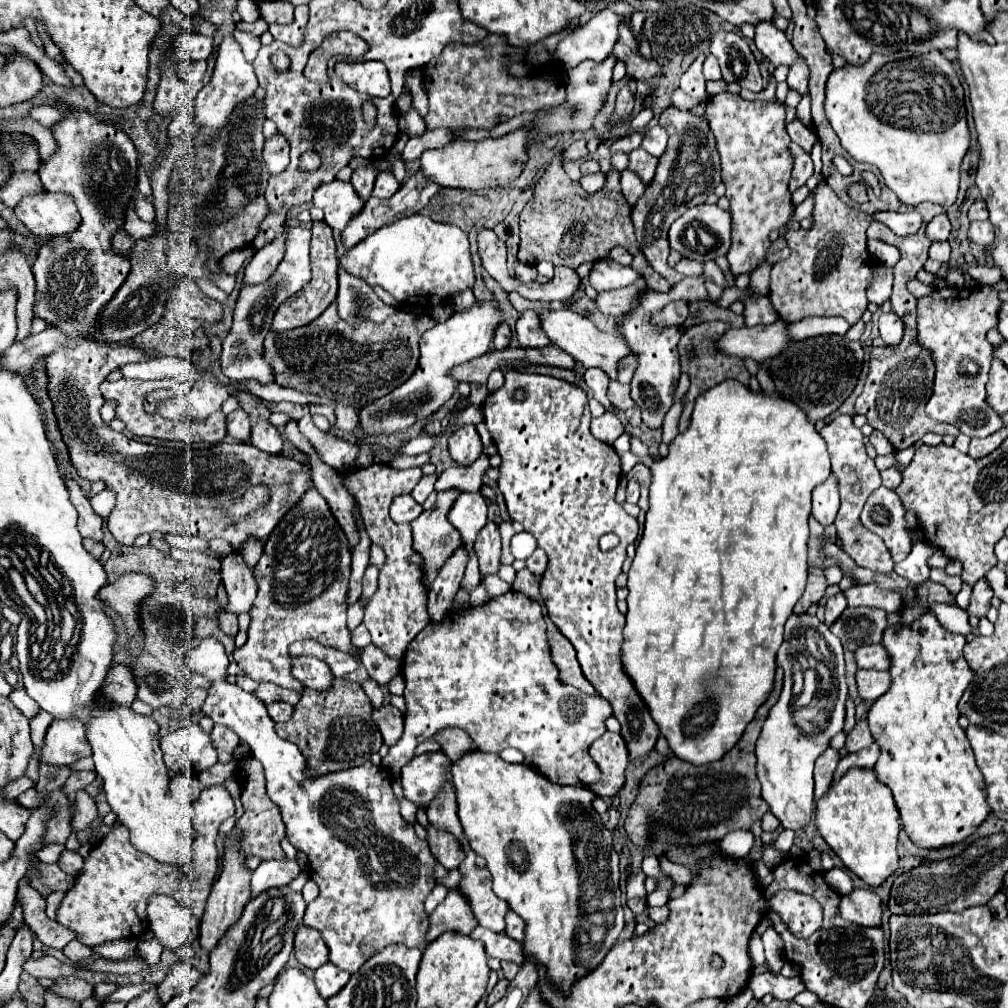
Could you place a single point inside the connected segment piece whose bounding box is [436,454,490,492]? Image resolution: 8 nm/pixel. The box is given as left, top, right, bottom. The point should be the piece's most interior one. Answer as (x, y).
(464, 478)

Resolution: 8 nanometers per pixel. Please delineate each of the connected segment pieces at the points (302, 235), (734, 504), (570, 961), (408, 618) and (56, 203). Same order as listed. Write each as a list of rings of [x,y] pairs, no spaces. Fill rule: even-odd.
[[[292,224],[286,230],[286,236],[292,236],[286,240],[286,252],[284,260],[280,262],[274,276],[260,284],[246,288],[236,304],[234,310],[234,326],[230,328],[228,336],[222,342],[222,372],[230,380],[256,380],[262,386],[274,382],[274,372],[270,364],[264,360],[264,338],[270,330],[270,322],[278,306],[298,294],[310,280],[310,260],[308,260],[308,248],[310,248],[310,230],[302,224]]]
[[[720,382],[704,396],[696,398],[692,420],[686,432],[678,434],[670,442],[668,456],[660,464],[652,464],[652,484],[650,484],[650,510],[646,514],[644,534],[636,548],[632,568],[628,572],[628,614],[624,628],[624,646],[622,646],[622,664],[626,674],[632,678],[636,690],[644,698],[654,722],[660,726],[660,732],[666,736],[672,752],[696,766],[720,760],[742,736],[748,722],[754,718],[758,706],[768,698],[774,684],[776,670],[776,652],[782,644],[782,632],[788,616],[794,610],[794,604],[804,592],[806,586],[806,554],[808,554],[808,516],[810,516],[810,496],[814,486],[824,482],[830,476],[830,458],[826,442],[820,432],[808,422],[804,410],[794,402],[780,398],[772,392],[754,392],[740,382]]]
[[[468,750],[450,768],[452,782],[458,796],[458,818],[464,826],[464,834],[476,854],[486,860],[486,868],[494,878],[496,896],[504,898],[524,922],[526,938],[524,952],[534,956],[536,962],[548,968],[548,980],[558,984],[564,992],[570,990],[572,982],[592,972],[614,946],[618,934],[624,926],[624,914],[616,914],[614,924],[608,928],[606,942],[594,944],[592,948],[582,946],[582,960],[576,958],[576,926],[580,916],[580,882],[576,870],[576,858],[572,852],[572,838],[612,838],[612,832],[604,826],[600,814],[594,810],[592,802],[596,794],[588,788],[572,788],[550,782],[526,764],[510,764],[502,760],[500,754],[488,754],[484,750]]]
[[[372,464],[368,468],[356,466],[356,470],[348,468],[340,472],[340,478],[360,506],[362,522],[366,526],[370,542],[382,546],[386,552],[384,566],[379,571],[378,590],[366,608],[364,624],[372,634],[372,642],[384,654],[388,654],[390,658],[402,658],[410,640],[430,622],[427,610],[429,590],[424,582],[422,566],[410,562],[410,556],[416,552],[412,548],[412,528],[410,524],[394,524],[388,516],[388,508],[394,496],[410,494],[414,490],[414,486],[422,478],[422,470],[418,466],[396,470],[386,464]]]
[[[42,190],[24,196],[14,208],[16,218],[36,236],[62,236],[80,226],[80,214],[72,198],[62,192]]]

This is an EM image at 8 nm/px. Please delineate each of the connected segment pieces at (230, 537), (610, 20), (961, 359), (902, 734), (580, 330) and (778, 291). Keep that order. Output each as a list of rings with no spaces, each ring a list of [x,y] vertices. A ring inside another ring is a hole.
[[[76,342],[74,348],[56,350],[46,358],[46,368],[50,374],[48,392],[54,402],[56,418],[70,450],[70,460],[78,474],[90,482],[104,480],[108,488],[116,490],[116,508],[112,536],[126,546],[132,546],[140,534],[170,532],[188,534],[210,542],[212,538],[224,538],[230,542],[232,550],[238,552],[250,536],[258,536],[266,542],[270,532],[278,526],[280,518],[300,502],[308,486],[314,488],[312,472],[308,464],[296,462],[294,458],[282,454],[264,454],[252,444],[228,444],[220,442],[210,448],[178,450],[154,444],[142,444],[126,438],[122,432],[112,432],[108,424],[100,418],[100,408],[104,404],[98,386],[104,378],[122,364],[148,358],[146,354],[124,346],[124,344],[98,344],[98,342]],[[254,484],[270,486],[270,504],[252,518],[240,520],[240,524],[226,524],[224,514],[216,512],[220,504],[240,496]]]
[[[602,10],[594,14],[586,24],[578,26],[570,32],[556,48],[556,60],[564,64],[564,68],[574,68],[584,60],[602,62],[608,54],[612,54],[614,42],[618,38],[618,22],[620,16]]]
[[[990,284],[976,288],[940,288],[934,290],[932,296],[918,300],[918,342],[932,350],[936,362],[936,380],[934,394],[926,404],[926,414],[934,420],[944,420],[948,424],[958,426],[970,438],[986,438],[1004,426],[1002,416],[994,414],[994,410],[986,402],[986,382],[988,370],[994,356],[994,346],[988,342],[986,334],[996,328],[998,312],[1000,312],[1000,296],[998,290]]]
[[[926,612],[912,624],[894,624],[884,630],[882,646],[890,656],[892,686],[868,710],[868,726],[874,742],[880,746],[880,758],[874,764],[876,778],[886,784],[896,800],[902,828],[912,842],[922,848],[942,848],[962,842],[974,828],[986,820],[990,806],[982,790],[982,774],[976,766],[974,752],[964,730],[958,726],[958,700],[974,680],[974,670],[962,656],[966,638],[946,630],[934,614]]]
[[[568,308],[566,310],[544,310],[544,312],[540,312],[540,324],[542,324],[542,330],[546,332],[546,336],[550,338],[550,344],[558,346],[560,350],[570,354],[576,362],[580,362],[586,368],[590,368],[590,366],[602,368],[612,380],[616,378],[616,362],[622,356],[630,354],[626,342],[620,336],[600,332],[592,324],[592,320],[588,320],[582,314],[576,314],[574,310],[568,310]]]
[[[820,180],[814,188],[814,226],[810,230],[788,232],[786,244],[792,250],[790,262],[780,260],[772,266],[770,302],[786,322],[798,322],[806,316],[840,316],[854,326],[866,312],[866,288],[878,266],[868,254],[866,228],[872,216],[848,208],[830,186]]]

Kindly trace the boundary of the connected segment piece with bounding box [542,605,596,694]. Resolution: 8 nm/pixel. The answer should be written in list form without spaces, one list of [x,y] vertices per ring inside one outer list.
[[[545,605],[542,607],[542,612],[547,622],[547,637],[548,644],[550,644],[550,652],[552,652],[552,662],[556,664],[556,668],[560,672],[560,680],[564,684],[572,684],[572,686],[580,688],[584,694],[596,694],[594,686],[582,674],[582,668],[580,668],[578,660],[576,660],[574,646],[566,640],[566,637],[550,620]]]

